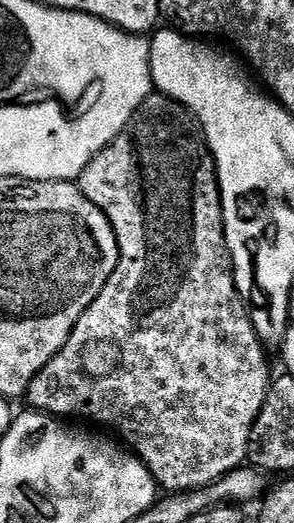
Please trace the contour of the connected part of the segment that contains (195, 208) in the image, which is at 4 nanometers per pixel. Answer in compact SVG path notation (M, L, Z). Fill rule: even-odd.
M152 94L138 107L136 114L132 114L132 118L126 123L120 135L118 135L103 152L96 153L92 158L92 162L88 162L88 166L82 171L82 175L78 177L76 183L80 191L84 194L84 198L88 198L88 202L92 202L110 219L110 225L114 227L114 233L118 239L118 265L112 274L112 278L108 278L108 282L102 287L100 294L92 302L92 306L88 306L88 310L84 310L84 314L80 314L80 318L76 322L76 326L72 330L68 342L58 351L56 358L52 358L52 362L48 362L48 366L44 366L44 370L40 370L40 374L36 374L36 378L32 378L32 382L28 386L24 397L25 403L30 403L27 405L29 405L33 411L45 412L47 416L56 416L59 418L79 416L80 419L91 420L94 424L107 424L108 427L115 428L115 430L119 432L117 435L121 437L123 441L125 441L124 439L127 440L125 443L129 445L134 455L145 462L147 470L154 475L154 480L158 484L159 489L165 490L167 493L193 492L196 488L206 488L210 484L215 484L221 476L227 476L228 473L234 472L247 463L252 426L264 406L266 392L270 389L272 383L270 364L266 361L267 349L264 347L262 340L258 337L256 330L252 326L252 322L246 310L246 303L242 300L242 295L238 293L238 287L234 281L234 270L230 267L226 250L226 233L222 230L222 198L218 195L218 174L214 171L214 157L210 155L210 149L207 148L206 141L200 135L199 129L188 119L188 113L185 107L179 104L177 100L171 100L169 96Z

